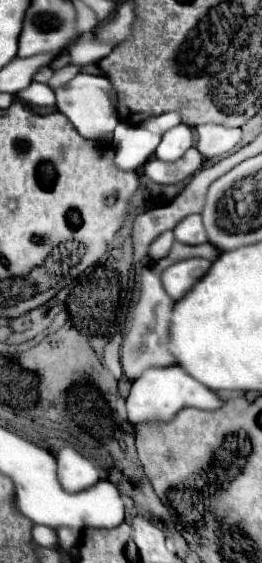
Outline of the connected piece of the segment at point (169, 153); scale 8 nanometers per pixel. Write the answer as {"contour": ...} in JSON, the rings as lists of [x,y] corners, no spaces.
{"contour":[[[178,124],[162,136],[162,142],[156,148],[160,160],[178,160],[192,146],[192,130],[186,124]]]}

